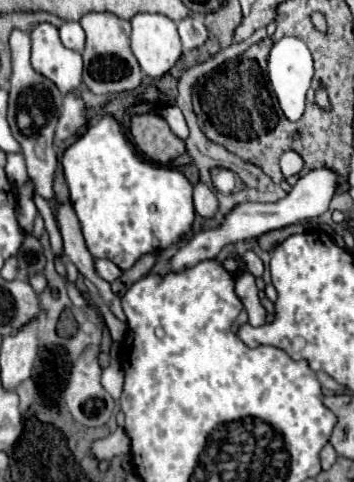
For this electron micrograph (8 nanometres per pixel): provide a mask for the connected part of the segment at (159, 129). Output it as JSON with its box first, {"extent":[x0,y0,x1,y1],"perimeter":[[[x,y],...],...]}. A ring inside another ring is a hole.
{"extent":[131,114,183,164],"perimeter":[[[139,114],[131,118],[131,136],[135,146],[153,160],[157,156],[159,164],[169,164],[173,158],[183,154],[183,148],[173,144],[173,134],[167,122],[159,114]]]}

